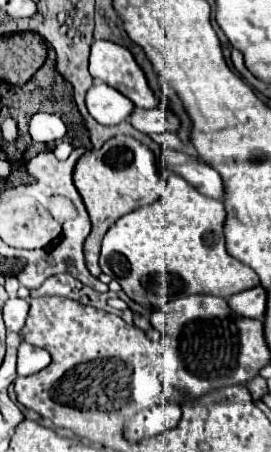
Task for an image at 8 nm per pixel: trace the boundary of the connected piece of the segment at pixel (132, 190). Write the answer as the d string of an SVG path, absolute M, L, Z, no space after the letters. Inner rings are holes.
M114 136L100 150L88 150L80 156L74 168L74 186L78 188L92 220L92 232L84 242L86 266L92 276L100 276L102 270L98 266L98 256L104 234L120 216L160 198L164 180L158 174L156 156L148 146L130 136Z

